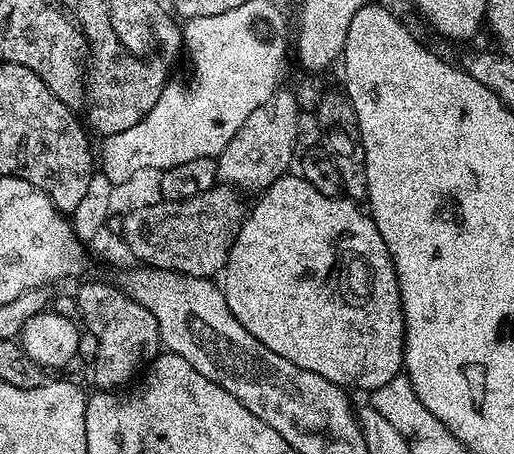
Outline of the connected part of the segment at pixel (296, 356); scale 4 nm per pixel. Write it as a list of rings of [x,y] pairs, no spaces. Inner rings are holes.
[[[298,173],[281,175],[268,190],[257,196],[254,208],[242,220],[242,228],[228,253],[228,261],[220,275],[220,286],[228,309],[232,309],[232,317],[260,341],[260,345],[268,345],[272,353],[280,353],[284,361],[292,361],[292,365],[300,365],[300,369],[308,369],[308,373],[320,373],[328,381],[343,389],[359,387],[365,393],[371,393],[388,384],[397,375],[403,374],[404,349],[406,348],[406,315],[402,311],[402,298],[398,288],[396,269],[392,265],[392,257],[388,253],[388,245],[384,245],[384,237],[380,237],[380,229],[376,229],[374,220],[365,210],[362,211],[357,202],[349,197],[324,197],[320,189],[312,189],[307,179]]]

